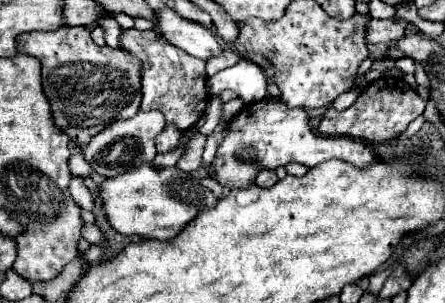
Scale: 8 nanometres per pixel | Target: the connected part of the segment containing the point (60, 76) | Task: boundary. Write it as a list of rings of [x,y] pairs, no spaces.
[[[61,27],[59,31],[31,31],[17,39],[19,53],[29,53],[41,59],[43,65],[43,91],[51,103],[55,125],[77,145],[87,145],[93,135],[115,123],[117,119],[133,117],[141,103],[141,67],[139,59],[127,55],[123,49],[99,47],[91,39],[89,27]]]

